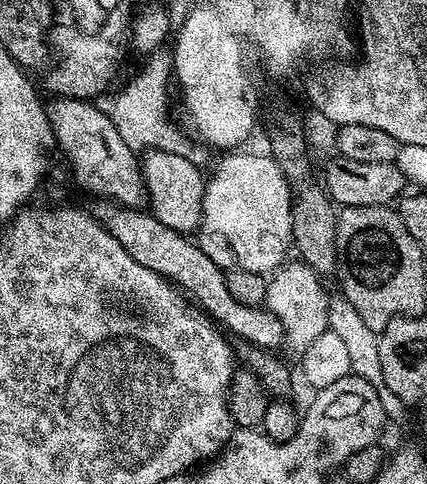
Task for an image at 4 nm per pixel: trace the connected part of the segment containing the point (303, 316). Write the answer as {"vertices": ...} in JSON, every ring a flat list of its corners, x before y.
{"vertices":[[301,262,290,263,283,263,282,267,267,279,264,307,282,323,285,347,290,347,295,354,301,354,308,350,308,346,312,346,312,342,316,342,316,338,320,338,320,334,328,331,330,301,328,292,322,289,323,281,317,272,313,272,307,264]]}

